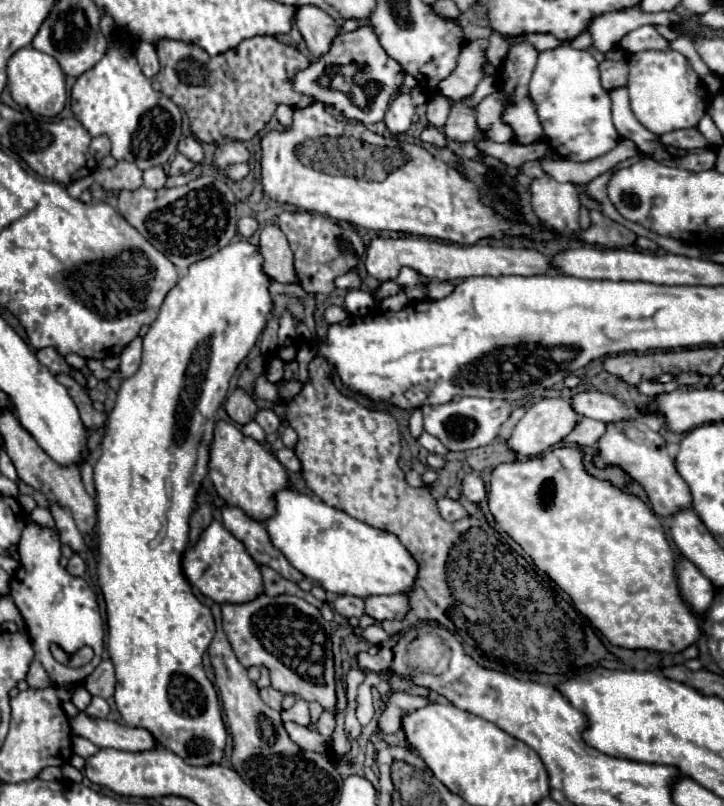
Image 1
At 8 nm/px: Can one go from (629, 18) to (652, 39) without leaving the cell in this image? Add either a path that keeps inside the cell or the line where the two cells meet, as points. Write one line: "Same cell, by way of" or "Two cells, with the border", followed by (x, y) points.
Two cells, with the border (617, 48), (617, 44), (626, 33), (644, 25), (655, 26)

